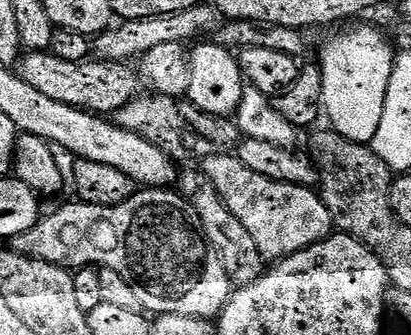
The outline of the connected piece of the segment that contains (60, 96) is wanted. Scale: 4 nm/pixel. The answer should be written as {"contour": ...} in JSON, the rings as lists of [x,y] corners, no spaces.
{"contour":[[[29,51],[20,58],[19,72],[23,83],[36,87],[40,93],[59,103],[75,105],[79,109],[98,115],[113,115],[132,101],[139,93],[139,77],[120,61],[90,59],[79,63],[67,63],[48,51]]]}

